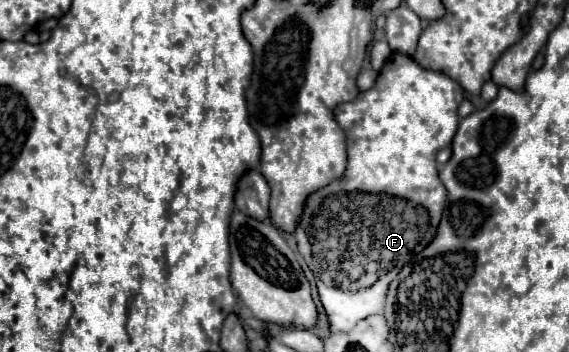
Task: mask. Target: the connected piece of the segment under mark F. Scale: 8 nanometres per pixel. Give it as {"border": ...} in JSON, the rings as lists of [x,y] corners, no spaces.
{"border":[[[393,53],[393,57],[385,63],[385,67],[379,73],[377,85],[369,91],[359,93],[359,97],[353,103],[341,103],[335,109],[335,119],[337,123],[345,129],[347,133],[347,155],[349,155],[349,163],[347,163],[347,171],[343,177],[339,177],[335,183],[319,189],[317,193],[313,193],[307,203],[305,203],[305,211],[301,217],[301,223],[295,229],[295,239],[299,245],[299,253],[303,255],[303,259],[307,261],[309,269],[315,275],[317,281],[317,289],[319,289],[319,297],[321,303],[329,315],[329,323],[331,323],[331,333],[337,331],[349,331],[353,329],[353,325],[373,313],[381,313],[383,305],[385,305],[385,297],[387,297],[387,287],[389,283],[399,275],[399,271],[417,255],[421,253],[421,249],[425,249],[425,245],[429,245],[429,241],[433,241],[433,237],[437,235],[437,227],[441,221],[441,213],[445,209],[445,197],[447,197],[447,189],[443,187],[441,179],[439,179],[439,169],[437,169],[437,153],[439,149],[451,145],[455,133],[457,133],[457,125],[459,125],[459,115],[457,109],[463,101],[463,89],[459,83],[455,83],[453,79],[449,79],[447,75],[439,73],[439,71],[429,71],[423,69],[415,59],[405,57],[401,53]]]}

